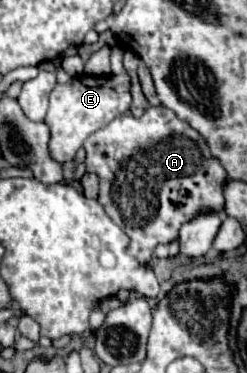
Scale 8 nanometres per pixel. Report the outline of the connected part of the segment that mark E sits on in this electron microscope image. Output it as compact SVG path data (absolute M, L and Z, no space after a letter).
M112 46L110 76L76 76L68 84L56 84L50 92L50 108L44 122L50 126L50 156L60 164L74 160L90 134L128 110L132 98L128 94L130 80L122 68L122 54L124 52L118 46Z

